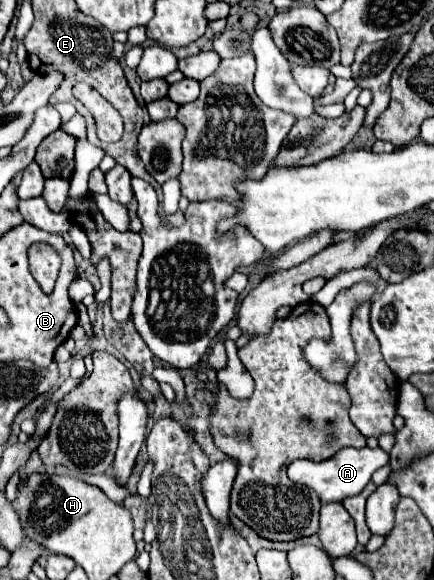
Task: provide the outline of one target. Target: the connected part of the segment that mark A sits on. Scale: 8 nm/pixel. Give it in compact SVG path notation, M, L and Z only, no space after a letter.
M344 447L334 457L326 459L326 461L320 461L320 463L298 459L288 467L288 475L294 483L312 487L320 495L322 503L332 503L332 501L342 501L344 497L350 497L350 495L358 495L370 483L372 473L376 469L384 467L388 461L390 461L388 453L384 453L380 447L376 447L376 449Z

